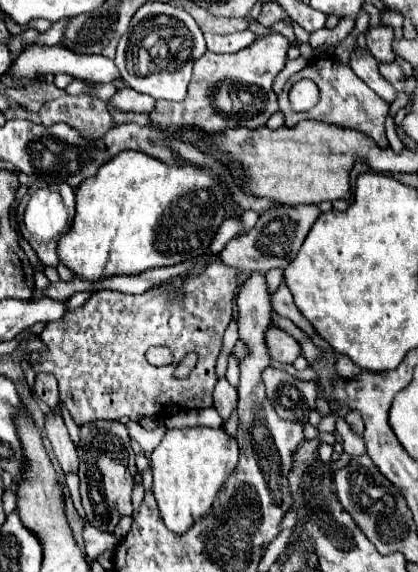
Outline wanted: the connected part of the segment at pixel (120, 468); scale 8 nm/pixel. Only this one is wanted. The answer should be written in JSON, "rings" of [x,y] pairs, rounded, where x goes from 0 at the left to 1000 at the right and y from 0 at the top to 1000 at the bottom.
{"rings":[[[256,734],[194,745],[194,780],[184,783],[184,794],[189,794],[194,874],[213,916],[246,930],[270,930],[285,920],[285,909],[294,902],[313,902],[318,895],[313,857],[328,818],[304,748],[285,738]]]}

